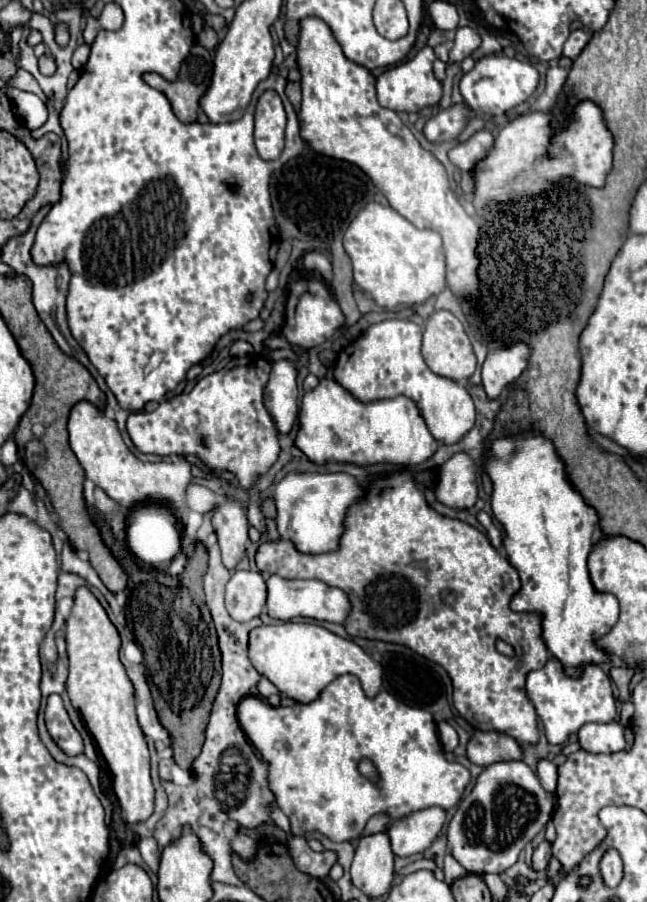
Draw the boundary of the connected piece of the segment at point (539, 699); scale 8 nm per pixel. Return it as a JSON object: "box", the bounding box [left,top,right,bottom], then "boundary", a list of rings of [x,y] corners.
{"box":[525,658,617,744],"boundary":[[[551,658],[543,668],[527,674],[525,690],[537,716],[543,720],[549,744],[565,744],[569,736],[577,734],[585,722],[615,720],[617,714],[611,678],[597,664],[585,664],[579,676],[567,676],[565,666],[557,658]]]}

